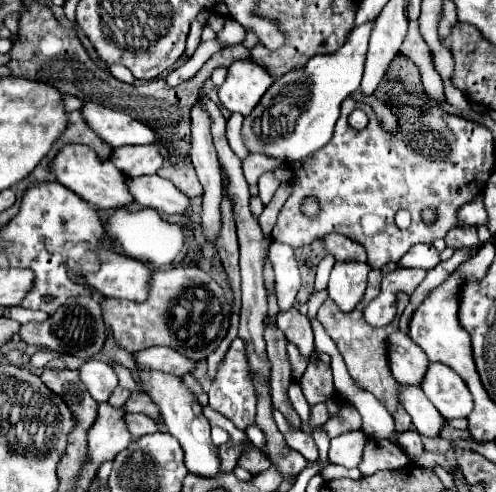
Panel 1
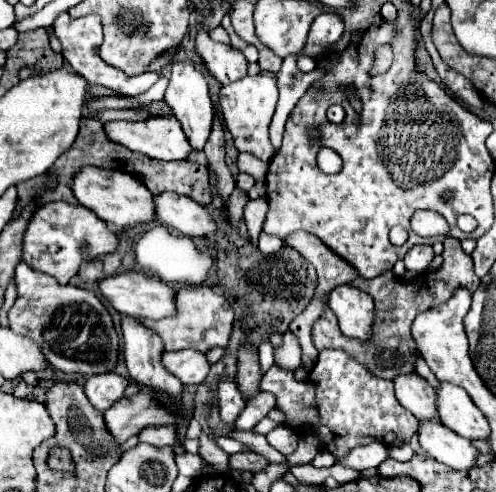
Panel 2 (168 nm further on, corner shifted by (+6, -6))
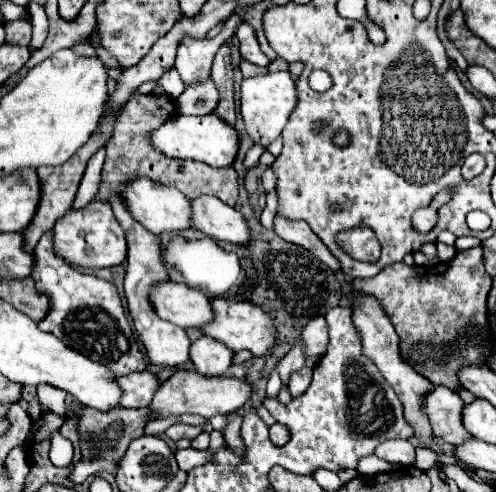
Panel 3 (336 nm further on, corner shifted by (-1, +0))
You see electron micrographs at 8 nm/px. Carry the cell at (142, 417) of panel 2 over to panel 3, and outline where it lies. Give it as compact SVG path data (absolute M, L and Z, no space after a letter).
M180 370L160 386L150 406L156 412L156 418L166 418L170 414L186 414L186 412L210 418L216 414L226 416L226 414L240 410L248 402L250 396L252 396L252 386L244 380L226 378L226 376L208 378L194 370Z

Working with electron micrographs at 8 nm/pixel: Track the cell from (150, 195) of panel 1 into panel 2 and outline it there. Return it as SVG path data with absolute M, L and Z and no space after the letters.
M175 192L153 194L153 206L155 218L161 224L175 228L185 236L209 236L217 232L217 226L207 210L189 196Z

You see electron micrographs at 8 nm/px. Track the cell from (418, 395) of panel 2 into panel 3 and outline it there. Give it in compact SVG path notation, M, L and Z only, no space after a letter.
M436 386L430 394L424 396L422 408L428 414L432 430L438 438L446 440L452 446L460 446L472 438L468 430L464 430L462 418L460 418L464 402L450 388Z

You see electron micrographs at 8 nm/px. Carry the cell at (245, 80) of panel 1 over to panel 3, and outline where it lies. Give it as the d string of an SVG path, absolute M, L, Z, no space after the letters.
M274 72L266 76L254 76L254 78L244 78L242 82L242 104L240 104L240 114L244 118L244 126L248 136L268 148L274 138L278 138L296 108L298 102L298 92L296 92L296 82L292 80L290 72Z

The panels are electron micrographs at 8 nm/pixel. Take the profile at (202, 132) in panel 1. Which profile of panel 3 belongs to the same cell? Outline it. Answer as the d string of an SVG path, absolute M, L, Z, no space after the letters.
M230 16L226 20L226 24L222 26L220 34L212 40L194 40L194 38L182 38L178 52L176 52L176 64L174 68L180 72L180 78L186 86L190 86L192 82L204 80L210 76L210 68L212 68L212 60L216 50L234 36L236 28L242 24L244 20L240 16Z

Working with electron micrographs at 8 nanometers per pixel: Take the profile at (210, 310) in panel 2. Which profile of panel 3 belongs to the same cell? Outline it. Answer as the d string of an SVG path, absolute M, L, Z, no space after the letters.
M214 298L212 300L212 308L214 308L214 320L210 324L206 324L204 328L196 328L196 332L208 334L208 336L224 342L234 352L250 350L254 356L266 356L274 348L278 330L272 324L272 318L260 306L256 306L256 304L248 302L248 300Z

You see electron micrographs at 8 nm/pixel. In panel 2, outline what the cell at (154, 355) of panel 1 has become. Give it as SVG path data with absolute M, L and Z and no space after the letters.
M179 350L179 352L165 352L161 362L167 372L177 376L185 386L187 384L201 384L209 374L209 362L203 352L197 350Z

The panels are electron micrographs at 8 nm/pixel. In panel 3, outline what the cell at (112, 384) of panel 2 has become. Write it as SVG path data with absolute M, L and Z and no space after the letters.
M134 372L118 378L118 386L122 388L122 406L124 408L144 408L152 402L156 394L156 386L160 386L160 378L152 372Z

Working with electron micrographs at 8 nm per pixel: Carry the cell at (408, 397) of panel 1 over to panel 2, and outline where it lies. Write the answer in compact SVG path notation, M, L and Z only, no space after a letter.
M435 420L419 422L417 436L421 448L437 462L447 464L453 470L469 470L475 466L477 450L471 446L471 442L457 436L441 422Z

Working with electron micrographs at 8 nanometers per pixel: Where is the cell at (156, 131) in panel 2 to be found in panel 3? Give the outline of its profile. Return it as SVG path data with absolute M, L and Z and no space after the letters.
M216 114L192 118L192 116L174 116L156 132L152 132L154 146L170 158L192 158L206 162L214 168L228 168L232 166L238 148L240 148L240 134L234 126L226 124Z

